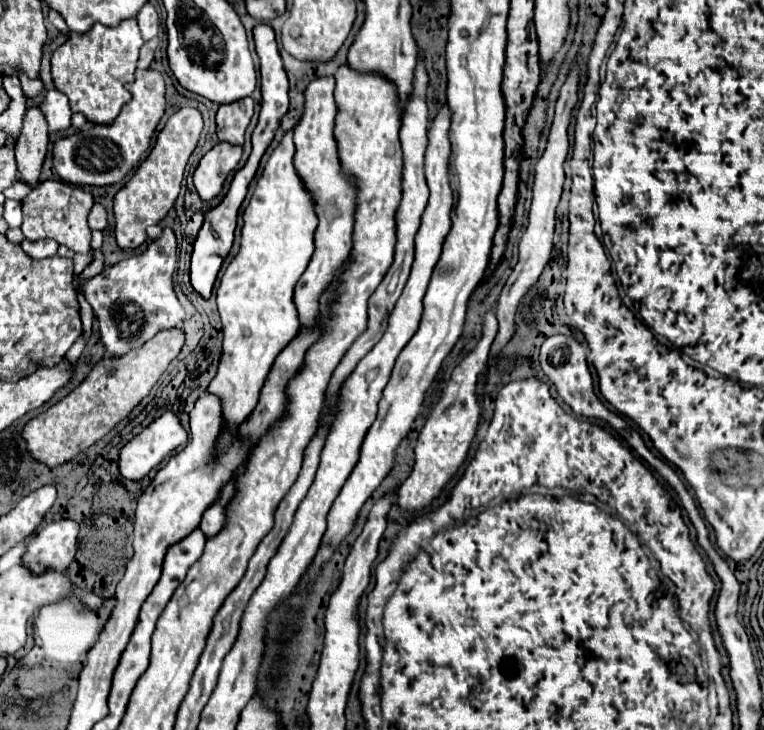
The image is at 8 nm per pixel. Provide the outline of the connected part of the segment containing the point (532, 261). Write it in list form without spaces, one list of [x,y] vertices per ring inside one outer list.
[[[572,68],[568,74],[568,80],[564,82],[560,96],[556,100],[556,108],[554,108],[554,122],[550,126],[550,134],[548,134],[548,144],[546,150],[542,154],[542,158],[536,164],[534,170],[534,186],[532,186],[532,206],[530,206],[530,214],[528,214],[528,228],[520,240],[520,258],[516,268],[512,270],[502,294],[498,296],[496,302],[496,316],[498,316],[498,336],[494,340],[492,346],[492,356],[498,354],[500,348],[506,346],[506,342],[512,338],[514,334],[514,316],[516,316],[516,308],[518,302],[522,300],[522,296],[528,292],[528,288],[540,278],[544,266],[548,264],[550,256],[552,256],[552,236],[554,236],[554,220],[556,220],[556,206],[562,194],[562,184],[564,184],[564,160],[568,154],[568,124],[570,124],[570,114],[572,108],[578,100],[578,68]]]

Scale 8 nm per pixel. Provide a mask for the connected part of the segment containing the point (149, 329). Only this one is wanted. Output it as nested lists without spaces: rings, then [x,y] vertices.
[[[164,228],[162,236],[148,244],[146,252],[104,268],[98,276],[84,284],[78,284],[78,276],[74,276],[74,286],[84,290],[86,300],[94,308],[102,344],[112,356],[118,358],[132,348],[144,346],[144,342],[154,338],[160,330],[182,328],[184,308],[172,286],[176,262],[176,236],[170,228]]]

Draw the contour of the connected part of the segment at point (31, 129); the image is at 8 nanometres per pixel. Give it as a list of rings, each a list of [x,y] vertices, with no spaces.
[[[30,108],[24,116],[22,134],[16,144],[16,164],[20,166],[20,182],[34,188],[40,178],[42,162],[48,150],[48,126],[38,108]]]

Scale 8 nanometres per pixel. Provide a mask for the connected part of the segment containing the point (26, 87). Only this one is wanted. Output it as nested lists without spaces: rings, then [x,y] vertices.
[[[18,74],[18,76],[20,76],[20,84],[22,84],[22,90],[24,90],[24,96],[28,100],[32,100],[32,98],[36,98],[36,96],[42,94],[44,84],[42,84],[40,76],[38,78],[28,78],[26,74]]]

